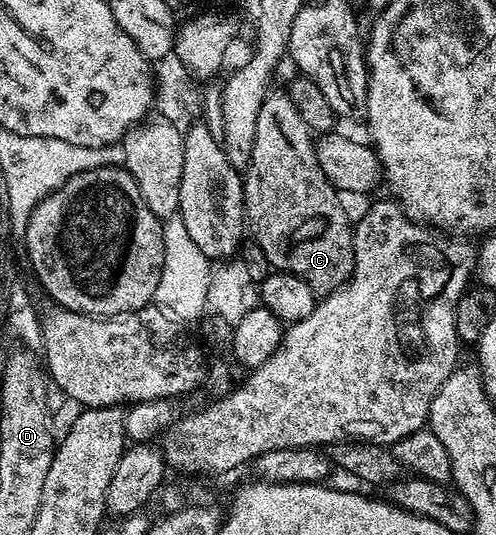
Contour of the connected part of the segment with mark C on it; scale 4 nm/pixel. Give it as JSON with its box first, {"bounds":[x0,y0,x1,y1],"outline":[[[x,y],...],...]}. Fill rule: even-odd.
{"bounds":[242,88,355,296],"outline":[[[278,88],[272,89],[261,104],[261,112],[257,116],[257,136],[255,143],[251,149],[251,159],[247,165],[245,173],[242,175],[243,180],[243,212],[245,215],[246,225],[249,227],[249,234],[255,237],[255,242],[259,245],[261,253],[267,257],[267,262],[276,271],[284,274],[292,274],[301,280],[305,280],[305,284],[309,284],[309,288],[313,288],[313,292],[317,296],[326,296],[334,292],[337,288],[341,288],[351,279],[353,272],[353,264],[355,263],[355,236],[353,233],[352,219],[347,219],[347,214],[343,211],[343,206],[339,203],[340,195],[337,193],[331,181],[325,176],[325,172],[321,172],[321,164],[317,164],[317,156],[315,155],[315,142],[313,134],[307,131],[307,122],[299,115],[299,110],[295,107],[295,102],[283,90]]]}

